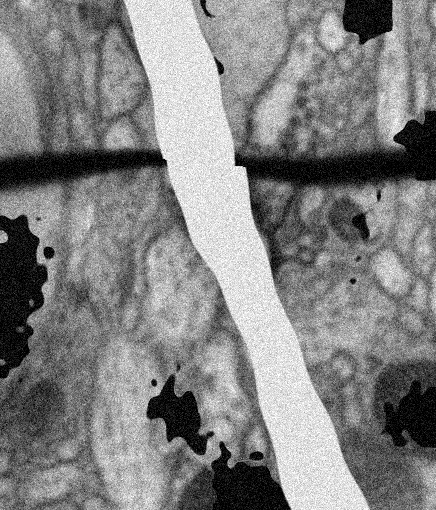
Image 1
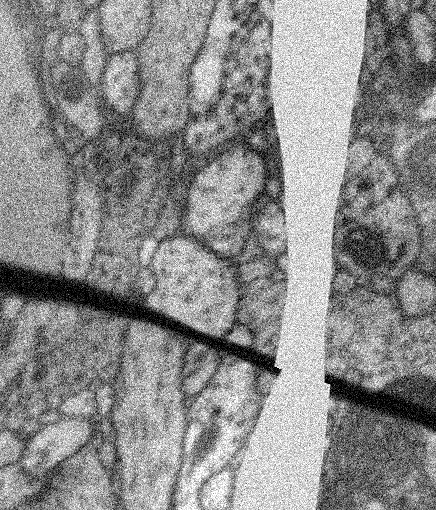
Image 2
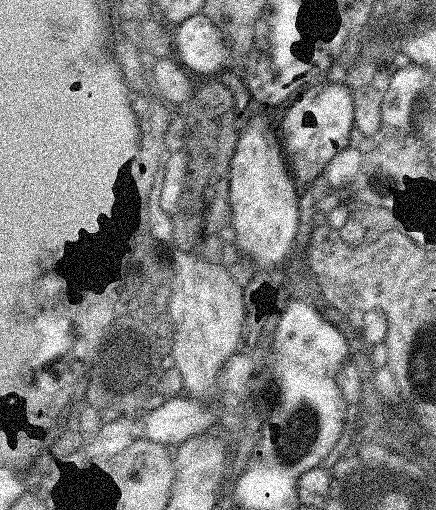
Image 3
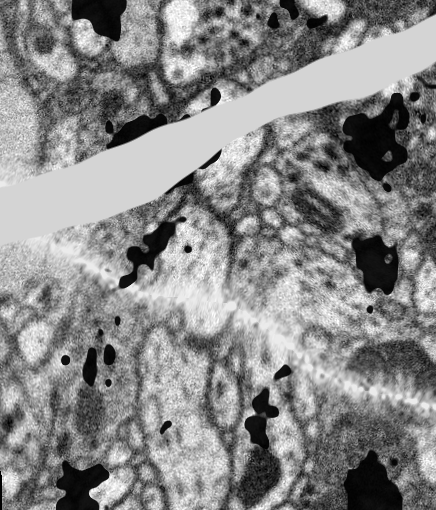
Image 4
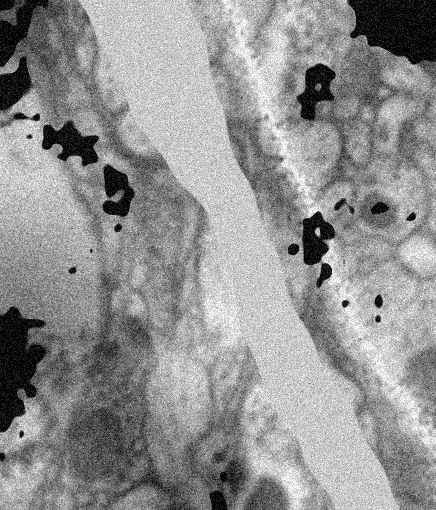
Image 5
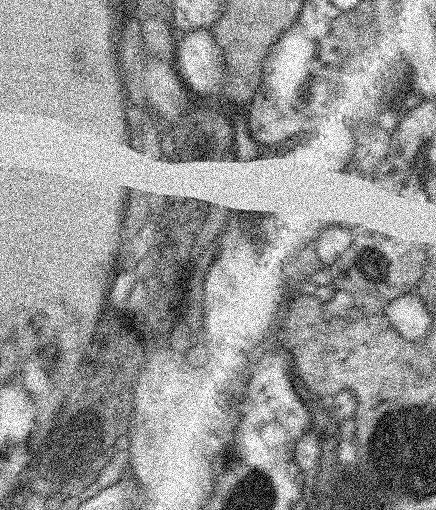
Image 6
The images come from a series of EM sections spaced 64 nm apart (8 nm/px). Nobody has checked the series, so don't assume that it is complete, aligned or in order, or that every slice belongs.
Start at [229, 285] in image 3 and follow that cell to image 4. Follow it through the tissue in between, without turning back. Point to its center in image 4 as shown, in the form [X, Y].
[193, 464]

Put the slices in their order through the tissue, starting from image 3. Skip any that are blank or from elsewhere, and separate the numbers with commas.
3, 5, 6, 1, 4, 2

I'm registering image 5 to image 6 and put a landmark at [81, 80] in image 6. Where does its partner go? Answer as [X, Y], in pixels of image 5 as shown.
[21, 170]

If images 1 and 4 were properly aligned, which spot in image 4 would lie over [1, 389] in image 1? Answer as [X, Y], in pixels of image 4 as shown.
[47, 403]

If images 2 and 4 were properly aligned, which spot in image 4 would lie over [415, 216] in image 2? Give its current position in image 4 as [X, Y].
[378, 204]

